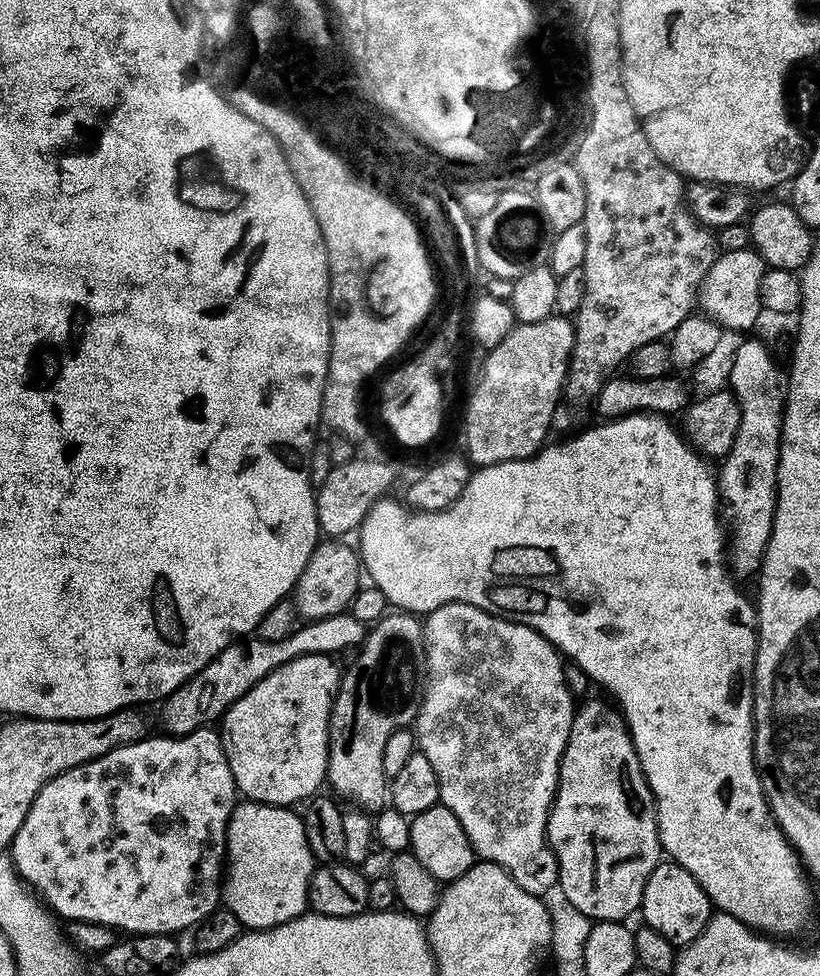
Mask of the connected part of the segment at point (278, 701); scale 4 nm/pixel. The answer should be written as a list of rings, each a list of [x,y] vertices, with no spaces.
[[[318,654],[294,658],[290,662],[278,666],[270,674],[266,674],[266,678],[262,678],[262,682],[258,682],[249,692],[242,694],[242,698],[238,698],[238,702],[231,704],[227,712],[224,713],[218,724],[220,745],[224,747],[226,762],[230,766],[230,774],[234,774],[236,791],[241,797],[255,800],[257,804],[296,806],[296,803],[299,805],[301,802],[307,801],[325,787],[328,774],[328,723],[332,717],[332,702],[336,698],[336,691],[340,689],[342,675],[341,665],[336,665],[334,661],[332,656],[319,656]]]

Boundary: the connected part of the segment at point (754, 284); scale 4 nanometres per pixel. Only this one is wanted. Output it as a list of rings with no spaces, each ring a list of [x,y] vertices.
[[[751,246],[733,252],[720,252],[714,266],[710,266],[706,278],[700,284],[699,311],[708,319],[716,321],[724,330],[737,328],[744,332],[747,328],[754,327],[762,317],[760,291],[765,271],[764,259]]]

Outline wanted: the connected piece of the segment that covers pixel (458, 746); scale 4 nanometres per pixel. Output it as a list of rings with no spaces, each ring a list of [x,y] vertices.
[[[447,604],[446,606],[442,606],[438,610],[427,613],[422,627],[424,630],[424,667],[426,669],[426,675],[424,678],[422,695],[420,697],[420,709],[418,710],[418,714],[414,721],[414,740],[418,745],[419,752],[428,759],[430,766],[434,766],[434,774],[438,778],[438,786],[440,787],[440,804],[443,805],[443,807],[449,808],[449,810],[451,810],[454,814],[454,818],[458,818],[458,822],[462,826],[462,830],[468,839],[469,849],[471,849],[475,855],[477,852],[477,854],[480,855],[477,857],[479,857],[481,861],[502,866],[510,874],[510,878],[514,878],[514,882],[518,882],[518,886],[522,886],[522,890],[526,890],[535,896],[543,897],[545,892],[558,884],[556,878],[556,859],[552,854],[552,847],[548,844],[548,815],[552,809],[552,799],[556,797],[556,786],[558,784],[558,774],[560,773],[560,759],[566,750],[566,742],[570,738],[570,726],[572,725],[572,718],[574,715],[572,694],[568,690],[567,682],[564,681],[565,661],[562,659],[560,653],[556,651],[556,647],[554,647],[546,638],[542,638],[542,634],[538,634],[538,630],[534,630],[530,626],[519,624],[513,620],[504,620],[501,616],[495,616],[481,608],[475,608],[473,604]]]

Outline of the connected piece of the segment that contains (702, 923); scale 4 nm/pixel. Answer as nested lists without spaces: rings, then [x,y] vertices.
[[[662,862],[646,882],[639,915],[644,916],[643,923],[658,930],[662,938],[666,938],[674,946],[683,946],[692,943],[694,938],[698,938],[698,934],[702,934],[709,918],[714,915],[714,905],[706,890],[702,890],[698,878],[690,874],[690,870],[680,864]]]

